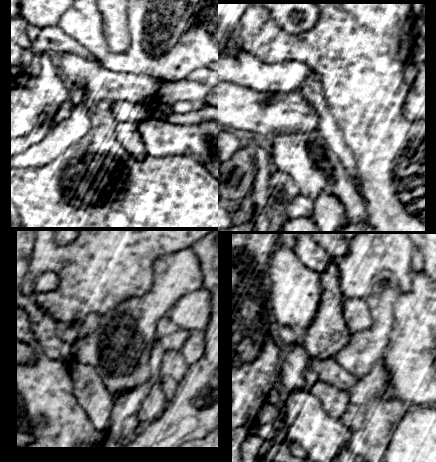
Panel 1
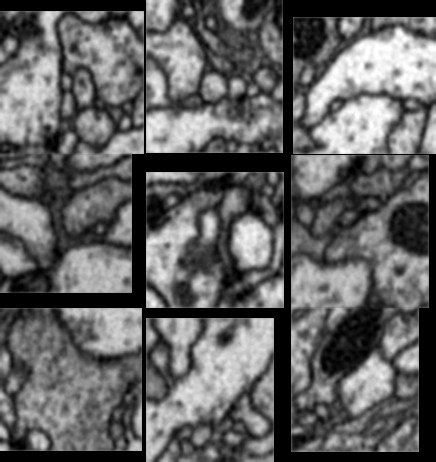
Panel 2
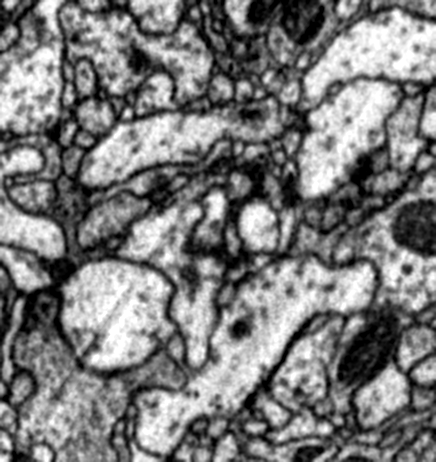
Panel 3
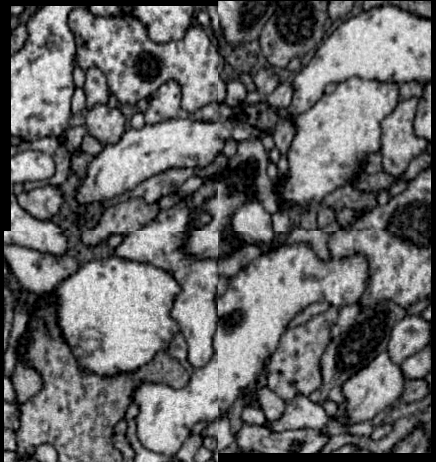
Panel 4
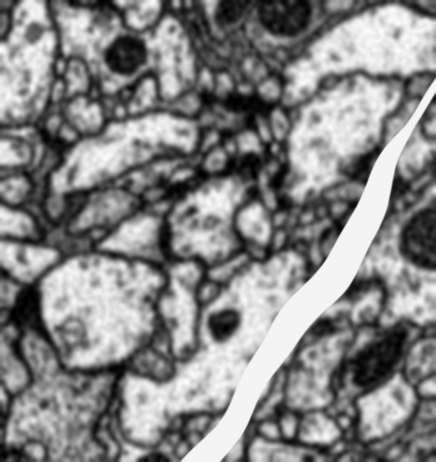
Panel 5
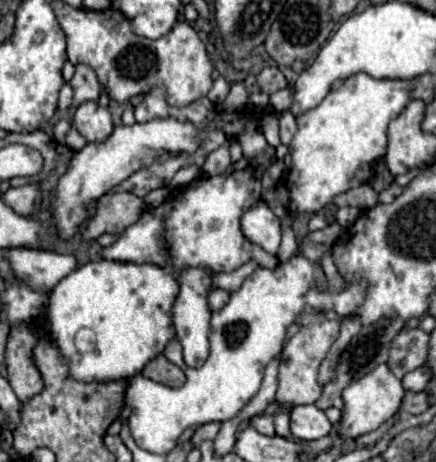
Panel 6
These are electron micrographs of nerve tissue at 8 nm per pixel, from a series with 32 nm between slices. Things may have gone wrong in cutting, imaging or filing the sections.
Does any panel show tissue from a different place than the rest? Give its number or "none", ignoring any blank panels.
1

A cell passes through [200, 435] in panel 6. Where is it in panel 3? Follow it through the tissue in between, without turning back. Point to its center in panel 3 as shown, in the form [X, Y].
[217, 426]

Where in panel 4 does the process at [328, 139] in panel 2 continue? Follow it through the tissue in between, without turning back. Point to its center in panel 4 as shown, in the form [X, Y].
[332, 141]

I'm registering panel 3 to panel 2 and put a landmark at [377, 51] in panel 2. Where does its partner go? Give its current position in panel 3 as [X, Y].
[375, 35]

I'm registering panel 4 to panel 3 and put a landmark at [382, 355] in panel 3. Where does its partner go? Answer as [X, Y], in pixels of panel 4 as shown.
[377, 345]

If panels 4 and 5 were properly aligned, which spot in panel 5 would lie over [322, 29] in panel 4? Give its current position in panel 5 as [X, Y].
[318, 22]

